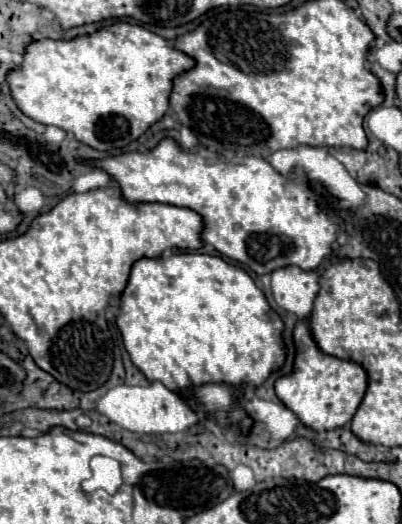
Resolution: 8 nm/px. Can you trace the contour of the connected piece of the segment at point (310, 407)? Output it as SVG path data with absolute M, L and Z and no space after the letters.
M299 320L295 324L293 338L297 346L295 370L293 374L275 382L275 392L279 400L289 406L289 410L293 410L301 418L301 422L305 422L305 426L315 432L333 430L349 424L367 390L365 368L353 360L341 360L321 352L321 348L311 336L309 320Z

